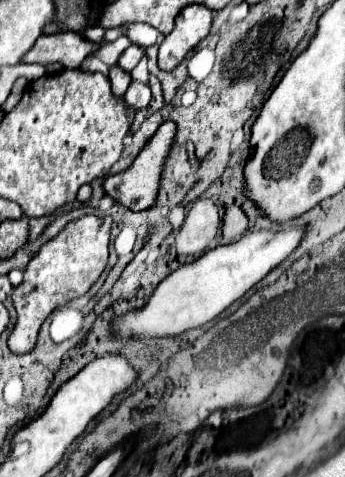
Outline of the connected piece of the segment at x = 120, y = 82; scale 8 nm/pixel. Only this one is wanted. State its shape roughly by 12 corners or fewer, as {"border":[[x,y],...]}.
{"border":[[118,65],[110,67],[108,79],[112,91],[124,95],[130,73],[124,73]]}

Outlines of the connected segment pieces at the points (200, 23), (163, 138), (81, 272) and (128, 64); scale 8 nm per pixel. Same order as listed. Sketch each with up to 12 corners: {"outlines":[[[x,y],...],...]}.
{"outlines":[[[188,5],[164,37],[158,67],[172,71],[210,31],[212,11]],[[162,123],[104,193],[130,211],[152,207],[174,123]],[[84,215],[44,243],[12,289],[8,337],[28,353],[44,319],[108,263],[112,217]],[[132,45],[120,55],[118,65],[132,71],[144,55],[140,45]]]}

